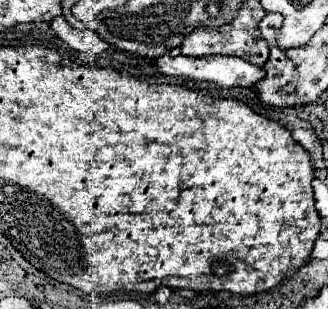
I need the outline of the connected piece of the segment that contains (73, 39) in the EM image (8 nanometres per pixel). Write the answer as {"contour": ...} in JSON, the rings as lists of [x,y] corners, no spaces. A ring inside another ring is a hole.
{"contour":[[[56,16],[50,22],[50,28],[56,32],[56,36],[60,40],[64,40],[70,48],[86,52],[86,54],[100,54],[104,50],[108,50],[108,42],[104,42],[102,38],[98,38],[94,32],[90,30],[74,30],[64,16]]]}

